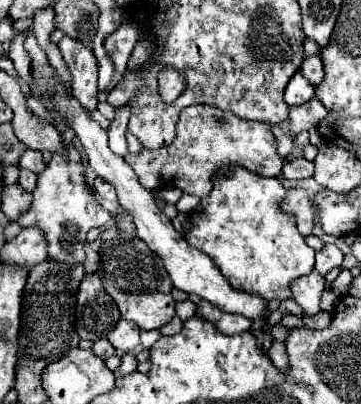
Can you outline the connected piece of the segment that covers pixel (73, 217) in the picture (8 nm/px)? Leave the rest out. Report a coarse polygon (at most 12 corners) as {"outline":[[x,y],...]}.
{"outline":[[72,144],[38,174],[24,228],[48,260],[84,264],[86,234],[112,216],[88,188]]}

